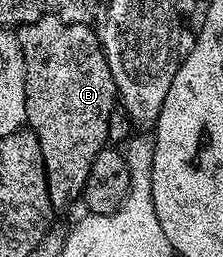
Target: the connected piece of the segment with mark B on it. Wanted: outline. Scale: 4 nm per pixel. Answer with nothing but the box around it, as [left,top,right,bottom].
[17,16,117,213]

